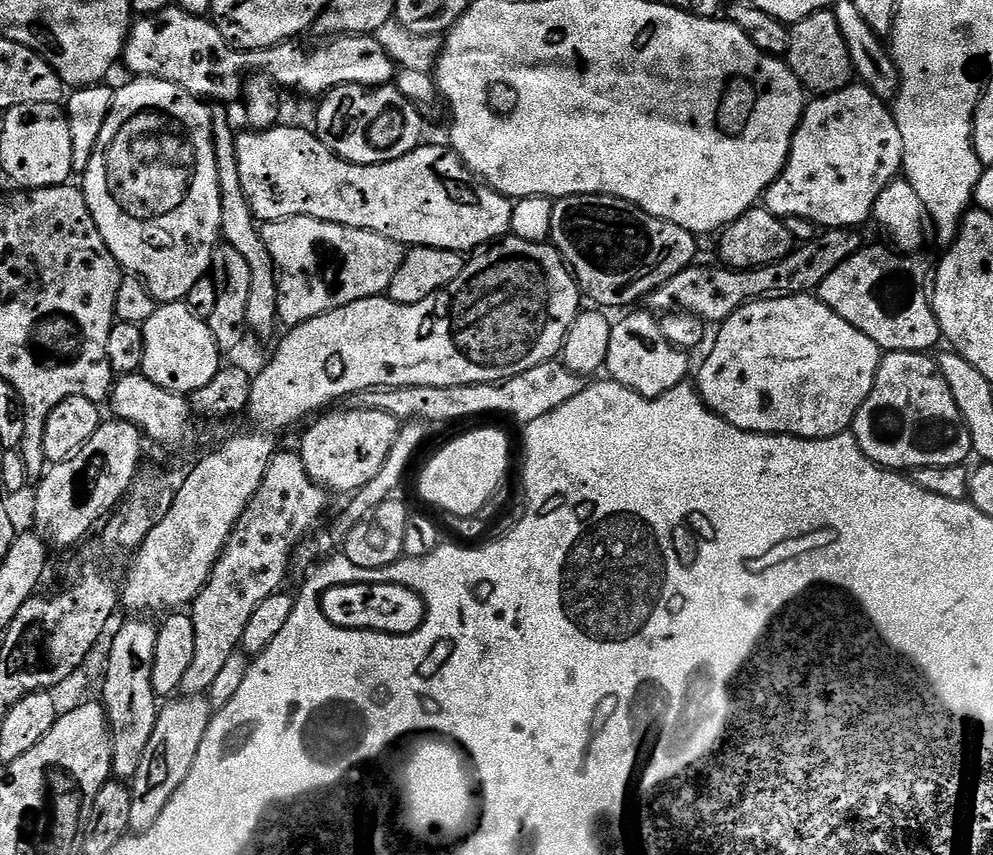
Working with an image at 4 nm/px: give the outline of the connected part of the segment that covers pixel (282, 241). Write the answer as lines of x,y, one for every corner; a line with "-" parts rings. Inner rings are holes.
309,216
265,221
260,228
260,237
270,252
275,267
277,319
283,325
288,324
286,326
290,328
309,321
312,317
332,312
350,302
383,295
408,253
405,245
396,243
377,232
344,227
338,223
326,223
324,220

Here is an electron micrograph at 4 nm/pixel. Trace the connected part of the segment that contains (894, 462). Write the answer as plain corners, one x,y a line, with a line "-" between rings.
884,352
881,355
874,386
866,402
862,402
850,431
866,458
889,470
958,466
973,455
970,434
954,402
954,394
950,394
950,386
946,386
946,378
942,378
939,363
923,352

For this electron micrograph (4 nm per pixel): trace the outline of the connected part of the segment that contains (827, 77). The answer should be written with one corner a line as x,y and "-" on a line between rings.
835,11
815,12
810,18
802,18
802,22
791,25
790,46
786,63
788,69
796,75
798,82
812,94
827,94
847,88
853,83
852,59
850,50
836,31
838,18

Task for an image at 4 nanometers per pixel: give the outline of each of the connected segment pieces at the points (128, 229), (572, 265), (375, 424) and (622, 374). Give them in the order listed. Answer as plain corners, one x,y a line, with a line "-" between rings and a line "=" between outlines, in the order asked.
137,76
129,81
129,84
115,89
116,97
106,118
106,126
102,126
102,134
98,134
98,142
94,146
94,154
82,174
84,201
94,218
94,226
98,226
98,234
102,234
102,242
106,242
110,254
114,254
121,269
125,273
140,277
150,294
160,304
178,304
188,297
190,290
194,290
199,280
205,279
211,273
212,256
222,240
222,198
218,190
218,166
214,166
212,114
209,105
201,97
190,95
185,88
174,82
149,76
=
562,196
554,203
551,243
560,252
581,293
596,303
593,305
604,310
628,310
639,305
636,303
643,296
644,299
651,297
656,289
682,270
693,267
698,240
693,233
682,230
682,226
654,218
638,206
613,196
=
355,411
348,412
345,416
324,414
316,418
321,420
313,419
307,425
308,433
301,438
300,448
298,447
298,455
304,463
304,469
308,471
308,477
332,494
355,494
365,488
376,477
378,470
382,470
400,435
402,424
394,417
384,416
381,412
=
640,310
621,315
624,317
620,321
617,319
612,325
610,350
606,354
606,372
615,384
637,392
647,400
654,400
689,379
689,353
666,342
666,334
662,334
660,329
660,320
651,311
636,311

